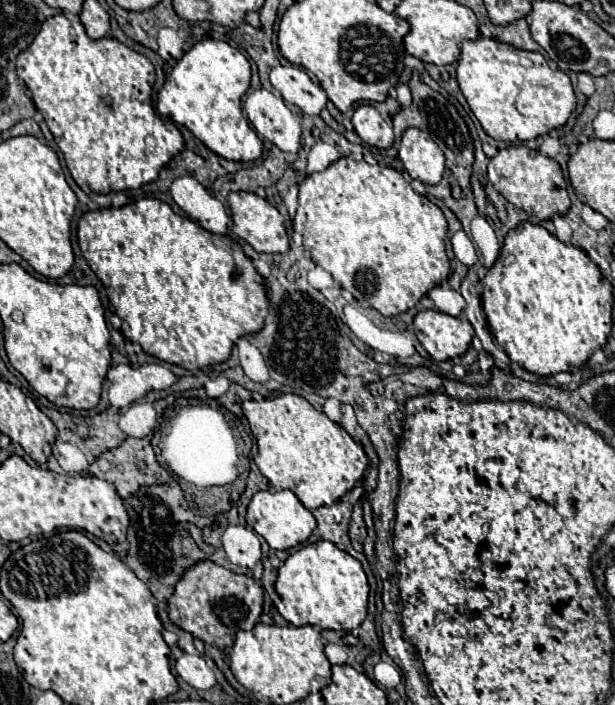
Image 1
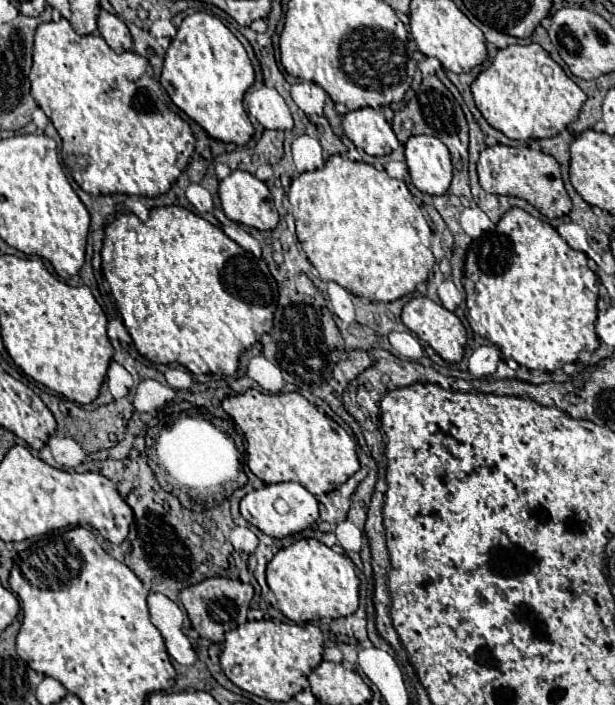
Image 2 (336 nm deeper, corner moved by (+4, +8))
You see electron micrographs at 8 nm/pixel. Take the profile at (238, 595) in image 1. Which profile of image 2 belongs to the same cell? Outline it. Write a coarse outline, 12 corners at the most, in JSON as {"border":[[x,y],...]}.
{"border":[[210,577],[178,593],[200,637],[246,621],[254,589]]}

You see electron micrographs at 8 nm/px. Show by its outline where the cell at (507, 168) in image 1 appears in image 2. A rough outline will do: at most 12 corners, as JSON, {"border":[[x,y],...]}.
{"border":[[486,147],[486,193],[526,199],[548,219],[572,209],[560,165],[530,147]]}

